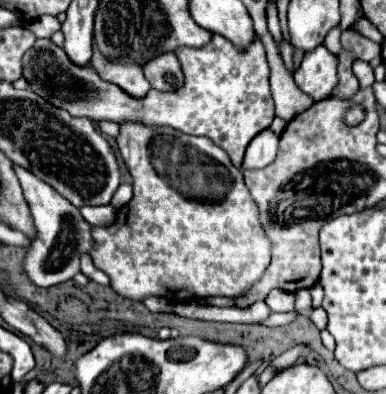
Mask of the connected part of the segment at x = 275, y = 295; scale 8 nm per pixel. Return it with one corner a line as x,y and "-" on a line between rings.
272,290
266,296
266,304
272,308
272,312
290,312
294,310
294,294

